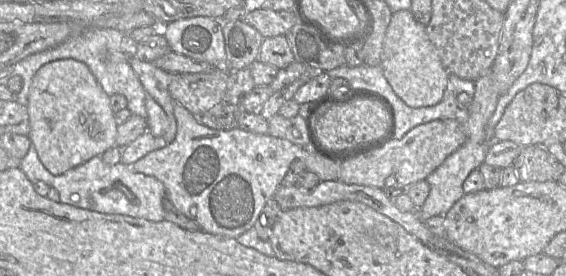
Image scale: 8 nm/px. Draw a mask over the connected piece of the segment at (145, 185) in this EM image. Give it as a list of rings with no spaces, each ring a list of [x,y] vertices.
[[[31,144],[19,168],[32,183],[41,180],[55,188],[59,192],[62,203],[100,213],[127,215],[153,222],[164,219],[162,201],[165,197],[165,187],[163,183],[155,177],[135,172],[121,162],[108,165],[103,162],[101,156],[95,156],[63,174],[54,175],[44,167],[35,146]]]

